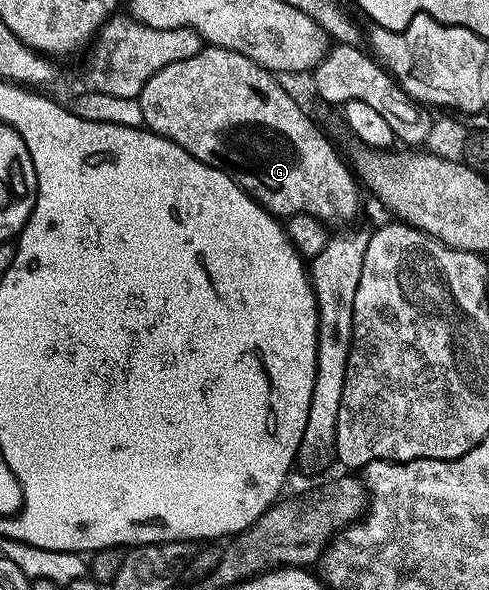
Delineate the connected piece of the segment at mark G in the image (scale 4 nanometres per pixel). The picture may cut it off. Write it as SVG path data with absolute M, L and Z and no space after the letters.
M206 45L203 46L200 53L196 53L192 57L184 57L184 61L172 61L172 65L164 65L164 69L160 69L160 73L154 73L148 79L144 85L144 89L137 97L140 109L143 111L142 122L154 134L171 139L173 143L183 147L189 155L196 157L204 165L220 169L225 175L232 177L232 181L236 181L236 185L240 185L261 207L265 207L275 217L311 215L312 217L321 219L327 225L352 222L357 217L358 210L362 207L362 193L364 194L364 191L360 186L359 180L348 168L347 162L345 165L341 157L338 156L337 151L330 144L329 139L306 116L305 109L282 88L282 83L278 79L281 78L275 72L256 65L256 61L244 57L244 53L236 53L232 49Z

